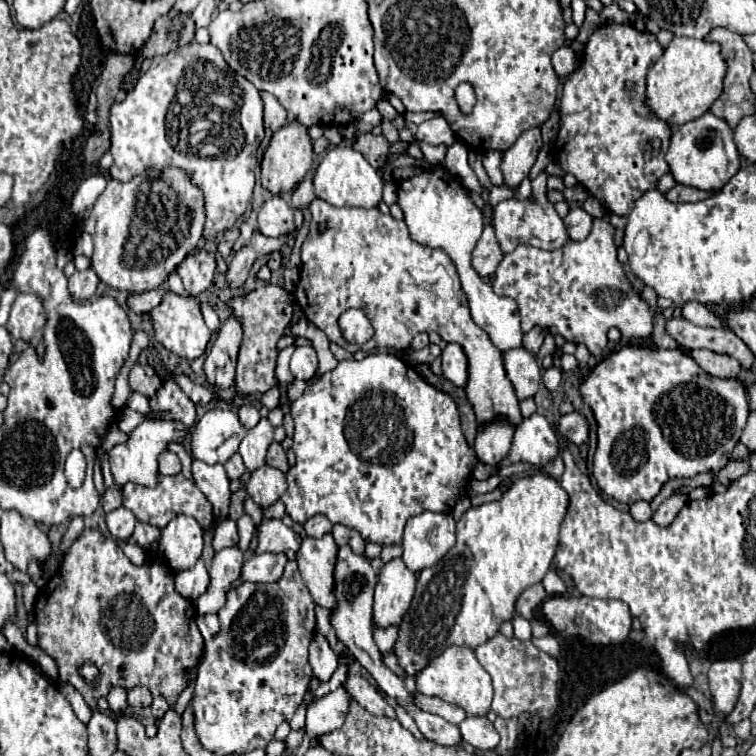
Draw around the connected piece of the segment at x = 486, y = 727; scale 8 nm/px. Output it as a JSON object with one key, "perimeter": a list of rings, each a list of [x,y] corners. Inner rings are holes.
{"perimeter":[[[466,717],[460,725],[462,739],[476,749],[494,749],[500,743],[500,735],[486,717]]]}

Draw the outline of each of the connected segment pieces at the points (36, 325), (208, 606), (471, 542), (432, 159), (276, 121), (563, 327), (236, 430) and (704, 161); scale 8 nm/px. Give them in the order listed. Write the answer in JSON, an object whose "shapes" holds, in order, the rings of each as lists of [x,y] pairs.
{"shapes":[[[[18,293],[6,325],[10,335],[14,339],[26,339],[34,347],[40,347],[44,323],[46,323],[46,311],[42,307],[42,301],[36,295]]],[[[238,545],[226,547],[214,555],[214,561],[210,565],[208,591],[200,595],[196,601],[198,615],[216,613],[226,603],[226,595],[232,589],[232,583],[240,579],[242,563],[244,563],[244,553],[238,549]]],[[[528,475],[528,477],[524,477],[524,479],[514,481],[514,483],[510,485],[510,489],[502,495],[502,499],[492,501],[492,503],[484,503],[484,505],[480,505],[480,507],[472,507],[472,509],[468,509],[468,511],[462,515],[462,519],[456,523],[456,545],[454,545],[434,567],[428,567],[428,569],[420,571],[420,577],[418,577],[418,583],[416,583],[414,599],[412,599],[408,611],[404,613],[404,617],[402,617],[400,625],[398,625],[398,639],[396,639],[394,647],[392,647],[392,653],[398,657],[398,665],[400,665],[402,671],[404,671],[404,685],[406,685],[406,689],[408,689],[410,693],[416,691],[416,675],[418,675],[424,667],[428,667],[430,661],[432,661],[434,657],[438,657],[444,649],[448,649],[448,647],[452,647],[452,645],[476,649],[478,645],[482,645],[482,643],[486,643],[488,639],[492,639],[492,637],[498,633],[498,629],[500,629],[500,625],[502,625],[504,621],[510,621],[510,619],[514,617],[514,605],[516,605],[516,599],[520,597],[520,593],[522,593],[524,589],[532,587],[534,583],[542,581],[544,575],[546,575],[546,571],[550,569],[550,563],[552,563],[552,559],[554,559],[554,555],[556,555],[556,547],[558,547],[560,523],[562,523],[562,519],[564,519],[564,515],[566,515],[566,503],[568,503],[568,495],[566,495],[566,491],[562,491],[562,487],[560,487],[560,483],[558,483],[556,479],[552,479],[552,477],[548,477],[548,475]]],[[[416,140],[418,146],[423,152],[426,162],[430,166],[441,164],[445,158],[447,147],[444,145],[432,146],[422,141]]],[[[262,91],[262,99],[264,99],[264,125],[266,129],[278,131],[282,127],[286,127],[290,123],[288,119],[288,111],[278,103],[278,99],[274,99],[274,95]]],[[[594,219],[594,227],[584,241],[568,241],[564,247],[554,251],[544,251],[532,245],[518,245],[500,261],[492,287],[496,295],[508,295],[518,303],[522,333],[528,333],[534,325],[548,327],[552,335],[562,335],[570,343],[586,345],[592,355],[600,355],[606,347],[606,333],[610,327],[618,327],[626,339],[646,339],[654,327],[652,311],[632,289],[622,265],[616,259],[614,227],[608,219]]],[[[208,409],[190,433],[190,451],[196,459],[214,465],[226,463],[230,455],[238,451],[246,429],[238,421],[238,415],[230,409]]],[[[710,111],[696,117],[694,121],[680,125],[672,133],[670,149],[666,153],[666,161],[678,183],[704,191],[720,191],[726,185],[726,179],[730,179],[740,169],[738,159],[740,155],[732,139],[732,129],[724,119],[718,119]]]]}

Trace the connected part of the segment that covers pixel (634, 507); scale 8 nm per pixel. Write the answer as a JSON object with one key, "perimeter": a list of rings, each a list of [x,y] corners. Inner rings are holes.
{"perimeter":[[[636,501],[636,503],[632,503],[630,505],[630,513],[638,521],[646,521],[646,519],[652,517],[652,509],[650,509],[650,503],[648,501]]]}

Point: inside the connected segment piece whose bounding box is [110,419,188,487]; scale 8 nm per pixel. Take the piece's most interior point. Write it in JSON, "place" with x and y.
{"place":[136,460]}

